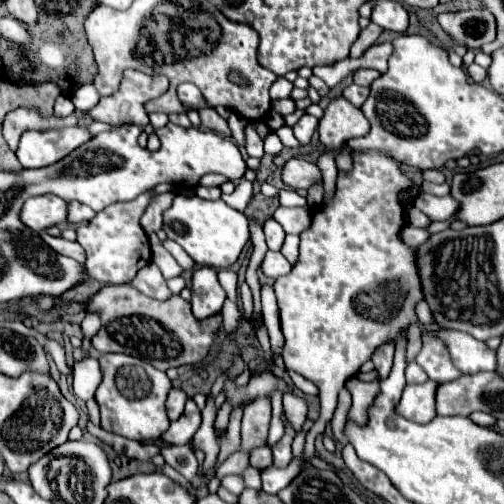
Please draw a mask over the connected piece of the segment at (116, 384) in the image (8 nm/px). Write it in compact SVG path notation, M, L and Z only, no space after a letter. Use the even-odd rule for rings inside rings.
M121 353L101 355L99 367L103 379L95 391L95 401L99 403L101 411L101 427L127 439L137 441L159 439L169 425L165 413L165 399L171 389L171 379L165 375L165 371L155 369L143 359Z

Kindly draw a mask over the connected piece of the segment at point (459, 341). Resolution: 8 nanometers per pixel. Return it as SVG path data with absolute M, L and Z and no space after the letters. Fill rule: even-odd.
M443 329L443 341L447 341L447 347L451 349L451 359L463 373L495 371L497 353L489 349L483 341L473 339L469 333L445 331L445 329Z

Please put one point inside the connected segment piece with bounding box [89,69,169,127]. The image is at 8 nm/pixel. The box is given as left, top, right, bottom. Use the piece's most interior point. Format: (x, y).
(127, 106)

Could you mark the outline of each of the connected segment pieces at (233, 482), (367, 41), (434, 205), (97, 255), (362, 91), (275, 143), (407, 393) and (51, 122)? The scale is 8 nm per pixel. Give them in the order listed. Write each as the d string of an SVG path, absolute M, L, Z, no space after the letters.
M225 475L223 481L221 481L221 485L223 485L227 491L231 491L233 495L239 495L239 493L245 489L243 479L241 479L239 475Z
M369 23L369 25L359 33L359 37L357 37L355 45L351 47L351 55L349 55L349 57L361 57L361 55L363 55L363 51L365 51L365 49L369 49L369 47L377 41L377 37L381 35L381 31L383 31L383 29L379 29L379 25Z
M419 193L419 197L415 199L415 207L419 207L425 215L429 215L435 221L445 221L451 215L455 215L459 209L457 205L459 201L453 199L451 195L445 197L435 197L435 195L427 195L427 193Z
M143 193L133 201L109 205L107 209L99 211L89 223L81 223L77 227L77 241L87 253L85 267L93 279L103 281L103 283L123 285L123 283L129 283L141 267L151 263L149 239L145 231L141 229L139 219L153 197L155 193Z
M349 85L347 89L343 89L343 97L347 97L353 105L361 107L365 103L365 99L369 97L369 87L359 87L359 85Z
M269 133L267 139L265 139L265 153L269 153L269 155L279 155L281 149L283 149L281 139L279 139L275 133Z
M425 381L421 385L407 385L403 391L403 397L397 405L399 413L403 417L415 421L415 423L429 423L435 413L435 391L439 383L437 381Z
M21 107L21 109L11 111L5 117L5 139L9 147L15 151L19 137L27 129L51 129L51 127L67 127L67 125L77 125L77 123L79 123L77 113L71 113L67 117L57 117L57 115L45 117L33 107Z

